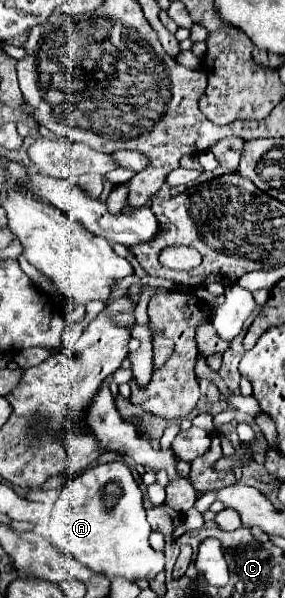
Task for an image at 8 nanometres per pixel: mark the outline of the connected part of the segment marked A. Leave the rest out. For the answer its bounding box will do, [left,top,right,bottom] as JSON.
[51,461,165,580]

